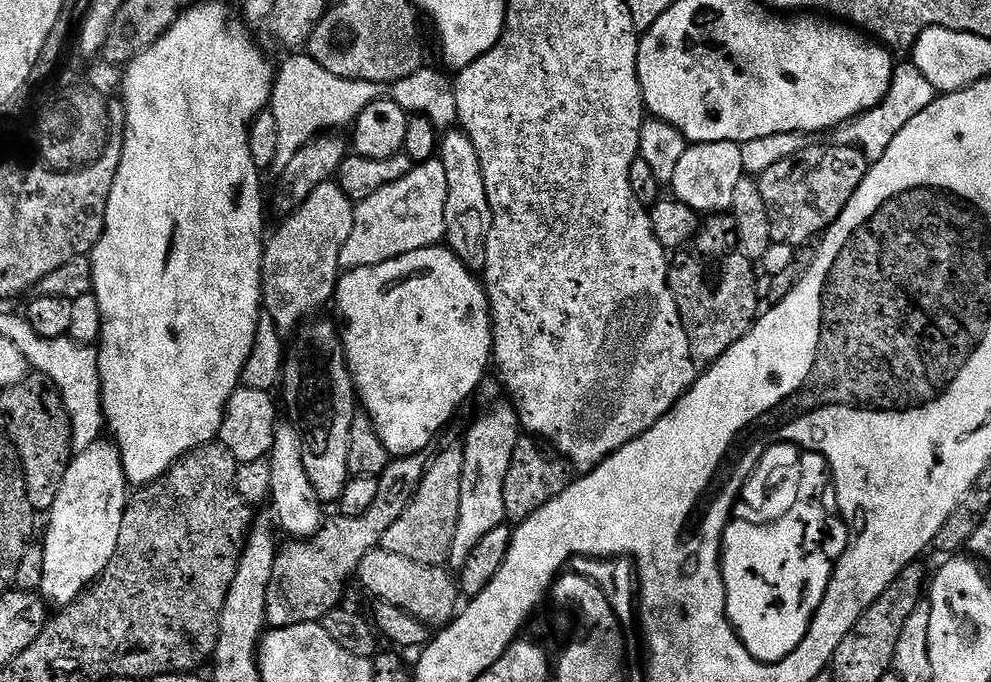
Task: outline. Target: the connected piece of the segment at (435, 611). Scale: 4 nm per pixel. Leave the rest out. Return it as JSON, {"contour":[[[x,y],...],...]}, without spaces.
{"contour":[[[381,546],[362,558],[355,579],[360,580],[361,586],[376,596],[377,601],[385,600],[390,602],[390,606],[398,606],[398,610],[406,610],[406,614],[418,618],[429,629],[443,629],[458,615],[456,603],[462,600],[462,593],[447,567],[410,562],[410,558],[402,558],[402,554],[394,554]]]}

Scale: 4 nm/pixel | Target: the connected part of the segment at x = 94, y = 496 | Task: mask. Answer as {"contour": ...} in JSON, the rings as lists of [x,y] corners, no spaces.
{"contour":[[[97,442],[80,455],[76,466],[66,470],[62,490],[58,490],[58,498],[54,498],[52,511],[47,513],[48,533],[42,539],[45,552],[45,573],[40,592],[45,601],[53,605],[67,606],[73,600],[80,599],[89,586],[96,583],[114,558],[114,550],[118,550],[118,534],[122,534],[122,518],[128,509],[130,485],[124,473],[124,460],[115,443]]]}

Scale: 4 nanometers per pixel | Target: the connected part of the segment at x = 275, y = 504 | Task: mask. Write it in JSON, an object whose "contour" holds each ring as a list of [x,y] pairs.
{"contour":[[[277,423],[270,459],[272,461],[270,505],[272,504],[273,510],[276,511],[281,526],[289,532],[289,537],[292,538],[315,537],[326,523],[326,517],[324,517],[326,508],[320,503],[318,494],[314,494],[314,485],[310,482],[309,475],[306,474],[304,443],[302,434],[296,428],[295,423]]]}

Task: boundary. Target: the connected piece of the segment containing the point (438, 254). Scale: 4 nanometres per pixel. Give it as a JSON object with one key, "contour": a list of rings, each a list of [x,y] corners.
{"contour":[[[449,247],[423,248],[422,250],[414,250],[410,254],[402,254],[390,262],[382,262],[378,266],[364,266],[345,271],[336,284],[335,308],[337,314],[340,315],[338,324],[342,329],[344,356],[348,360],[348,369],[352,380],[356,383],[356,394],[363,411],[371,418],[378,438],[382,438],[386,450],[393,458],[423,453],[425,451],[423,448],[451,422],[452,415],[471,396],[477,395],[480,384],[489,375],[490,365],[494,360],[492,354],[492,309],[488,307],[488,292],[484,289],[481,277],[471,268],[467,268]]]}

